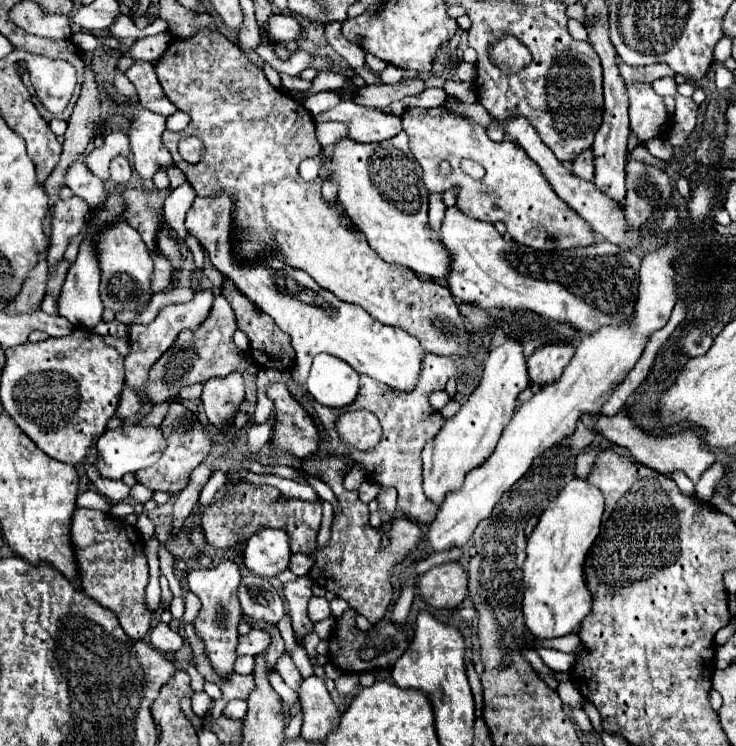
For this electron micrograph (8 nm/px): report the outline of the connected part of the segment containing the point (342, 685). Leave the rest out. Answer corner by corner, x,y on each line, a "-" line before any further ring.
357,673
341,675
341,677
335,681
335,685
337,685
337,691
343,693
343,695
347,695
347,693
355,693
357,687
359,687
359,675
357,675

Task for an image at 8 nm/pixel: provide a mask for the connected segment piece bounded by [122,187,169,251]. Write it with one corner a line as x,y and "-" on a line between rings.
143,187
125,190
122,193
125,203
127,223
139,231
141,239
149,249
155,251
155,235
161,225
163,199
169,195
169,189
146,190

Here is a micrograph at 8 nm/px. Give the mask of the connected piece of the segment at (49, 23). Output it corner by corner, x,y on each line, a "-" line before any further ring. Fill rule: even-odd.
19,1
9,17
15,21
15,25
19,25
21,29
41,35
41,37
49,37
49,39
69,39
73,35
71,29
71,21
67,15
53,15
53,13
45,13
41,5
37,5
35,1

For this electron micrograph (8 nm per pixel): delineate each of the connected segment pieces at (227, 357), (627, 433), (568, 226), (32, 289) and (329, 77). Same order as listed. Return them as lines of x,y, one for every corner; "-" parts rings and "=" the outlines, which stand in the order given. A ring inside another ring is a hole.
217,295
211,307
211,313
197,329
183,329
171,349
167,349
161,359
151,367
149,383
147,383
147,395
149,403
157,405
163,403
179,393
181,387
205,383
213,377
225,377
233,371
251,373
257,375
259,369
247,358
240,356
240,351
233,343
233,333
237,331
237,319
229,305
229,301
223,295
=
621,411
613,417
603,417
603,415
585,415
581,419
585,425
593,427
599,435
603,435
605,439
609,439
611,443
629,449
629,453
633,455
635,461
663,473
669,475
671,471
683,471
693,483
699,481
701,473
711,467
715,463
715,455
707,449
707,445
703,443
701,435
693,429
681,429
679,433
673,433
673,437
651,437
645,431
641,431
639,427
635,427
635,423
=
445,107
405,109
403,131
409,135
409,149
423,169
427,189
447,191
449,187
457,187
457,205
465,215
489,223
503,221
513,241
539,251
575,249
595,243
595,231
565,201
559,201
559,197
555,197
551,183
547,183
543,173
539,173
539,165
535,165
515,141
507,139
495,143
487,137
487,129
483,129
483,125
459,119
-
461,159
473,159
481,163
487,171
485,177
477,181
465,175
459,167
-
441,161
451,163
449,175
439,173
=
43,251
39,255
39,263
27,275
27,281
23,281
23,289
21,289
19,297
15,297
15,311
17,313
29,313
29,311
37,311
39,309
41,299
45,295
47,275
49,275
47,251
=
321,71
321,73
313,79
313,85
311,85
311,89
309,89
309,91
305,91
305,95
309,97
311,93
339,89
339,87
343,87
347,81
349,81
349,79
347,79
347,77
343,77
343,75
339,75
339,73
325,73
325,71

